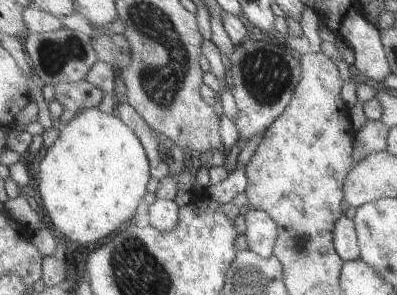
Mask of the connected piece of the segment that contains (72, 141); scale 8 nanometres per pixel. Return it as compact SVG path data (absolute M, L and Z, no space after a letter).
M90 108L70 120L68 126L48 138L46 156L36 164L36 192L38 200L44 206L44 214L50 216L58 232L64 234L66 244L86 244L90 248L100 246L114 234L118 228L136 216L136 210L144 196L148 194L150 182L150 160L144 150L140 136L116 116L116 112L106 114L100 108Z

